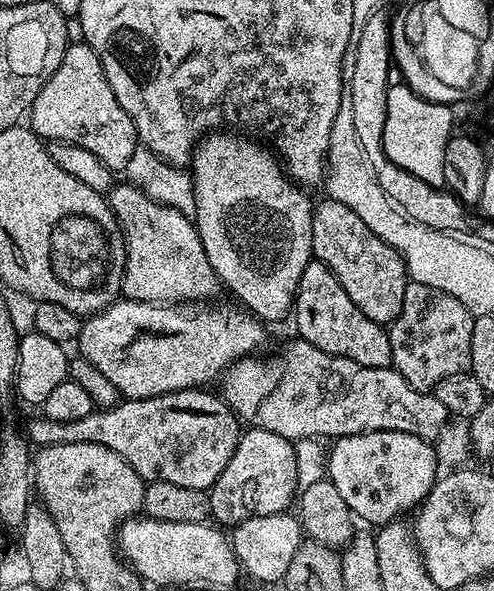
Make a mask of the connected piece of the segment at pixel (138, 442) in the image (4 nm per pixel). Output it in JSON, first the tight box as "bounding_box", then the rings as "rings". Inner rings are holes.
{"bounding_box":[27,389,242,492],"rings":[[[190,389],[150,399],[125,399],[112,407],[94,409],[83,421],[51,421],[38,417],[27,435],[38,448],[98,443],[119,453],[141,479],[162,479],[171,481],[171,485],[183,485],[183,489],[208,492],[219,473],[223,473],[227,461],[231,461],[242,432],[235,412],[224,399],[211,392]]]}

